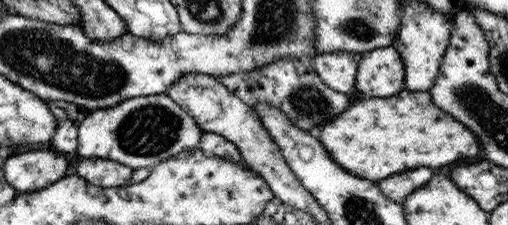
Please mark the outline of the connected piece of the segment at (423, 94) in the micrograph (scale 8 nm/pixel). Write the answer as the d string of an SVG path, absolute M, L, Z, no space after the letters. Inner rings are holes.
M405 89L386 98L364 97L321 125L315 136L341 169L372 182L403 169L433 169L449 165L455 159L473 157L481 150L477 137L473 137L461 123L435 109L429 97L428 91Z

